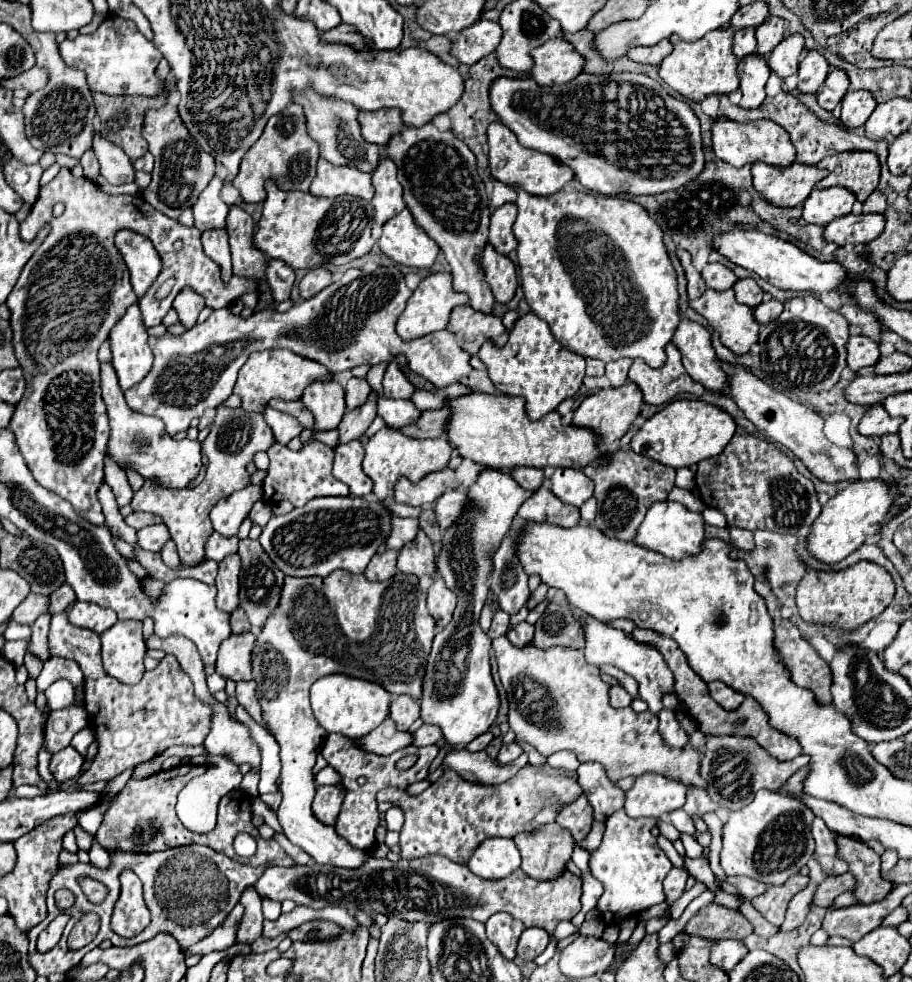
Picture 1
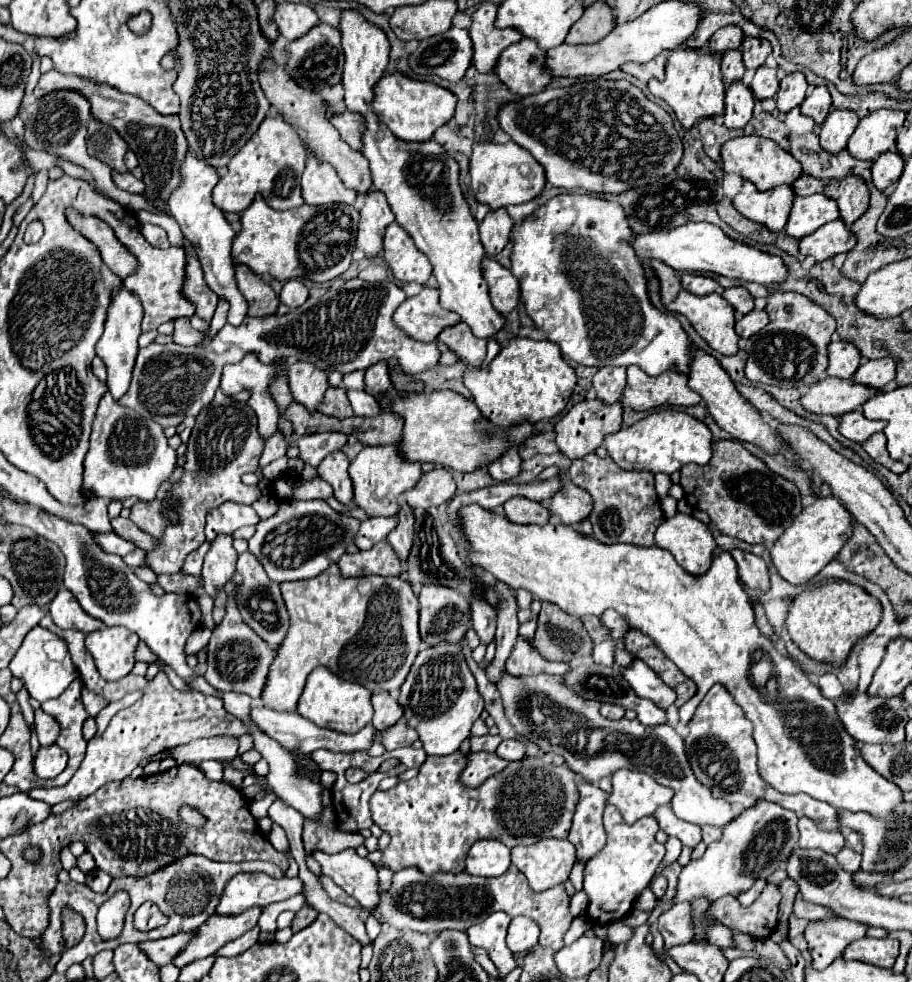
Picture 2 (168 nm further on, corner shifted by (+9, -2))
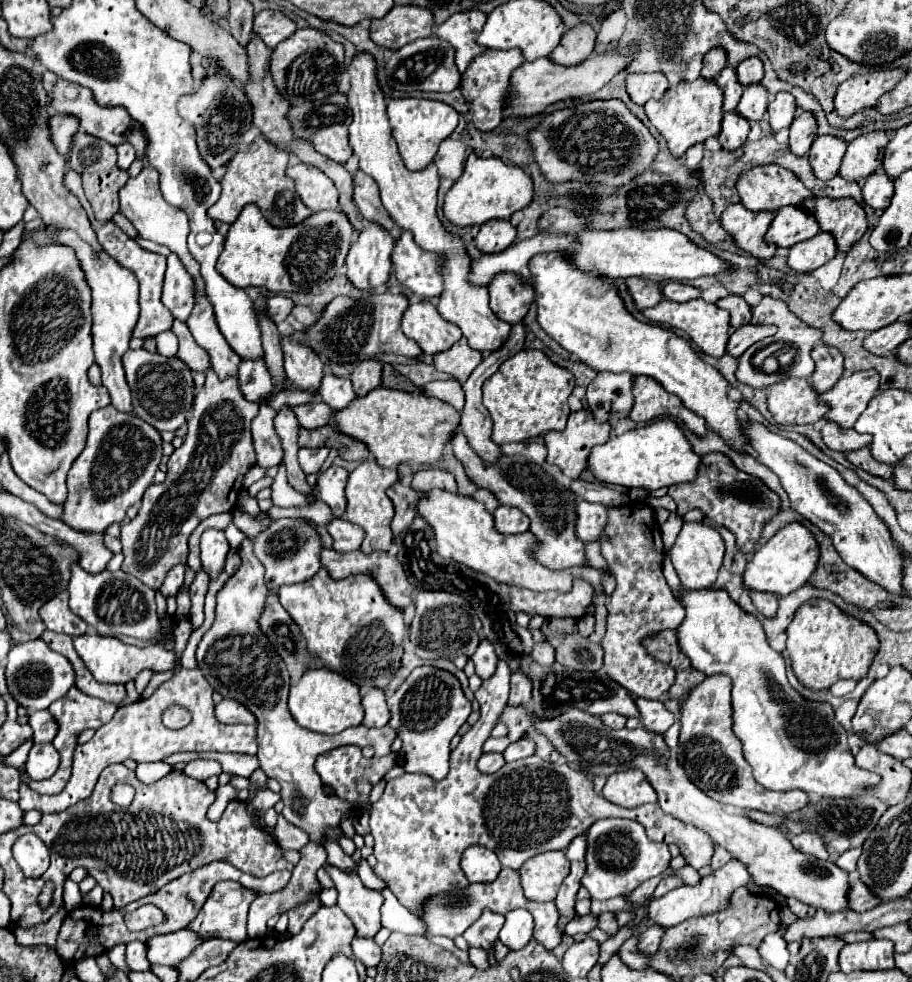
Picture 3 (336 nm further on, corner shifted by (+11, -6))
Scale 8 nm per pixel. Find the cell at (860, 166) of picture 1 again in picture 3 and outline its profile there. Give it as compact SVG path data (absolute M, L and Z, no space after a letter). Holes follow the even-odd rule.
M810 198L802 204L810 212L820 230L834 236L838 252L848 252L866 232L866 212L854 200L818 200Z

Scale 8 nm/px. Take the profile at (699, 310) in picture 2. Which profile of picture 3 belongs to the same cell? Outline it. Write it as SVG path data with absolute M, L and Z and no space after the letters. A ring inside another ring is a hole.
M700 298L688 300L688 302L670 302L670 300L660 300L656 306L642 310L642 314L656 324L668 324L672 328L684 330L698 348L708 354L708 356L722 356L726 352L726 342L728 342L728 328L730 328L730 314L726 310L720 310L716 304L704 302Z

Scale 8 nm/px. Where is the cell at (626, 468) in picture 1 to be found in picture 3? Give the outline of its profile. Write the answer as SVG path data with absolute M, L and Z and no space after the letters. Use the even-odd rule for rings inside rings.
M630 502L622 508L608 508L608 516L606 536L602 536L600 546L602 556L616 576L616 592L606 602L608 620L606 636L602 640L604 672L630 694L660 700L674 684L676 672L670 664L658 662L652 654L648 654L642 642L646 636L658 634L666 628L678 630L686 610L680 602L676 602L662 576L664 546L660 526L654 520L654 510L648 504Z

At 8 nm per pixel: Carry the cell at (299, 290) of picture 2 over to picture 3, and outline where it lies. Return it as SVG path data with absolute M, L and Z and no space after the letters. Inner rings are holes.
M282 294L270 296L270 298L266 300L266 304L264 304L266 314L268 314L270 320L274 320L276 324L280 324L280 322L286 320L286 316L288 316L290 310L292 310L292 306L294 306L294 302L292 302L290 298L282 296Z

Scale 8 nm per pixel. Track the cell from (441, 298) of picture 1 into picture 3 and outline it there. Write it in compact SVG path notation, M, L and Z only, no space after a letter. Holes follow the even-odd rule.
M428 300L410 304L402 316L402 330L408 338L416 340L424 354L438 354L448 350L454 342L462 338L462 332L442 320L436 306Z

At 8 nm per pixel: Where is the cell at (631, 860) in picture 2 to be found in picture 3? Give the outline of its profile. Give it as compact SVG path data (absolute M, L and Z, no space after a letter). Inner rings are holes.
M604 818L594 822L586 832L586 874L582 886L594 900L624 896L648 878L670 868L670 860L672 856L668 846L650 840L642 824L624 818Z

